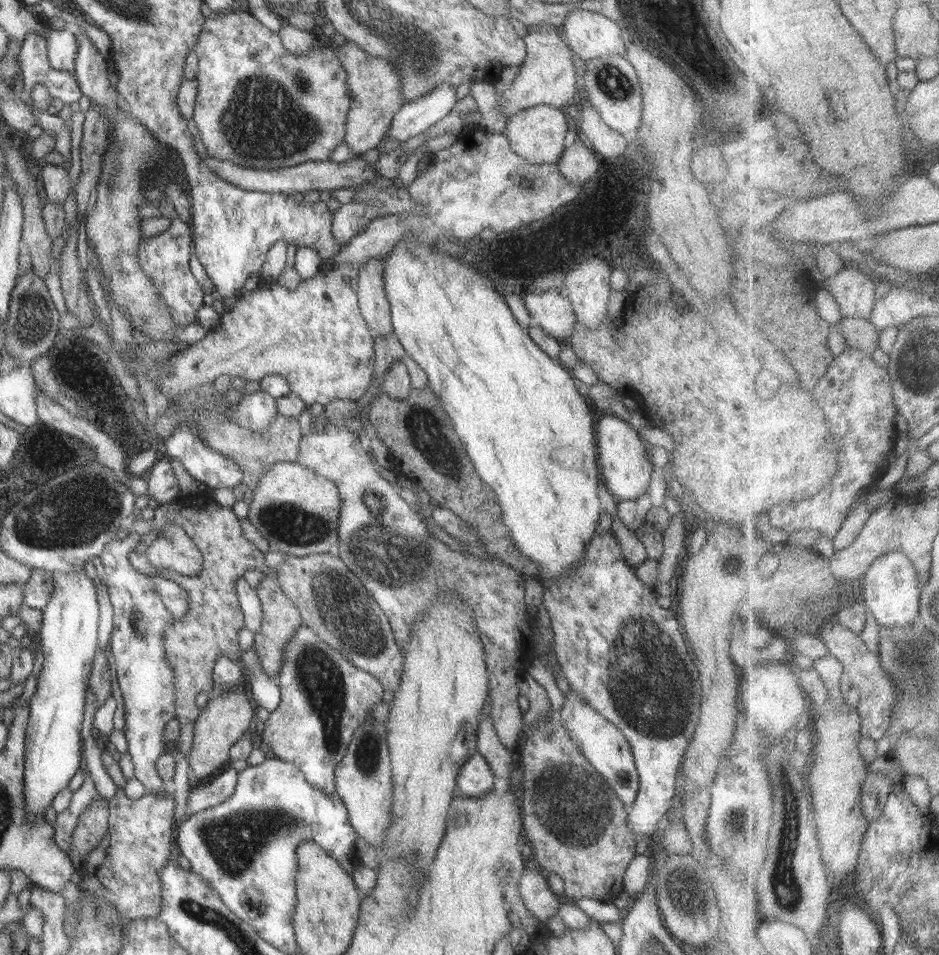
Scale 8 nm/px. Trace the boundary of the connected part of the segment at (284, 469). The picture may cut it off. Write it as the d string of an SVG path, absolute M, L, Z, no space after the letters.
M278 462L260 477L253 495L247 518L274 550L294 557L339 553L340 494L334 482L297 463Z

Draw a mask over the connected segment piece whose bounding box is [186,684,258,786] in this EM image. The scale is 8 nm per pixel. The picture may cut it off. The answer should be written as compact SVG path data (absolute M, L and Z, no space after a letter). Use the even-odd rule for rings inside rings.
M246 684L238 685L232 691L222 691L214 689L210 693L210 700L198 715L193 723L193 743L191 750L187 754L189 767L194 771L197 784L202 778L212 776L220 768L226 768L231 761L229 750L237 740L250 735L250 722L256 717L255 706L250 693L247 691Z

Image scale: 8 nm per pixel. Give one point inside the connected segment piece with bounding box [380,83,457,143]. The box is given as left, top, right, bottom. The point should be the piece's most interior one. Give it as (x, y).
(412, 118)

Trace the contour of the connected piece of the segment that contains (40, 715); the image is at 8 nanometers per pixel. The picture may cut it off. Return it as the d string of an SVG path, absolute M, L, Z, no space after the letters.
M84 568L80 571L72 571L72 573L61 574L54 572L52 574L54 581L54 592L51 594L51 599L48 601L46 608L43 610L42 626L40 627L40 645L44 652L43 668L38 676L38 683L36 692L30 701L30 716L28 718L27 727L25 730L25 759L24 759L24 786L25 786L25 809L27 818L29 820L35 820L37 816L44 816L45 810L51 807L51 802L54 800L54 796L58 792L62 792L66 786L69 785L70 780L73 780L76 773L80 773L80 760L82 760L83 754L83 738L81 737L82 723L84 722L84 711L86 711L86 693L87 684L89 684L89 678L93 667L93 658L95 657L98 647L98 601L96 601L96 587L94 583L86 576Z

